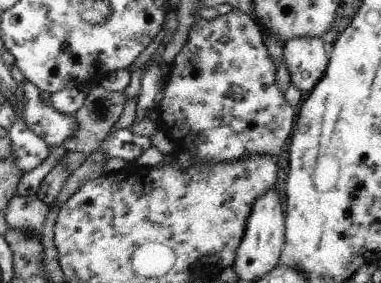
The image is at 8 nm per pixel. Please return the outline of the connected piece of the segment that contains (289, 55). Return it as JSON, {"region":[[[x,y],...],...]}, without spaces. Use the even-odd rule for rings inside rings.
{"region":[[[294,38],[283,44],[283,58],[291,82],[305,97],[321,82],[329,68],[329,55],[321,38]]]}

